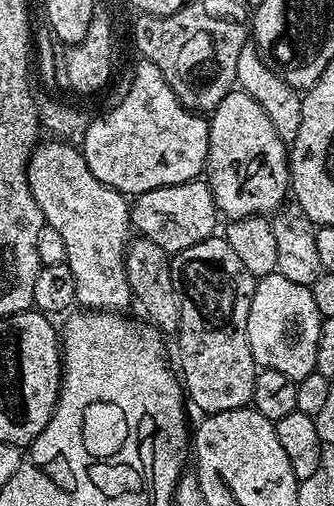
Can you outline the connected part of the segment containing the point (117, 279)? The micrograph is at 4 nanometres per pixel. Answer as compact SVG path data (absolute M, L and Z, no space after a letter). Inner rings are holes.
M63 141L52 142L41 142L28 159L30 191L34 201L38 201L38 209L44 215L45 224L58 229L62 241L66 241L66 262L76 278L76 303L84 309L119 312L127 303L133 302L124 268L124 252L128 250L130 242L128 231L132 227L129 200L114 188L102 185L102 181L90 173L90 165L86 165L84 152L79 146Z

